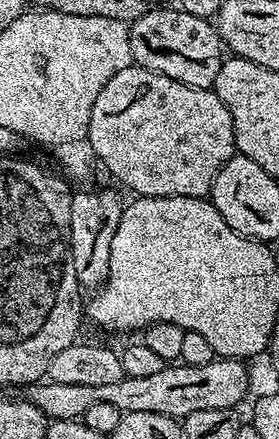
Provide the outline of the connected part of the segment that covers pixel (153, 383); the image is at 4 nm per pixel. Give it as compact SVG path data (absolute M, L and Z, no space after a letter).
M217 357L201 367L183 364L166 364L162 372L151 376L125 376L114 384L58 384L41 381L27 387L27 401L35 404L50 420L61 418L83 419L86 408L94 404L114 404L121 414L154 412L167 418L182 420L190 412L206 412L210 408L230 410L239 407L243 398L249 397L249 367L238 358Z

